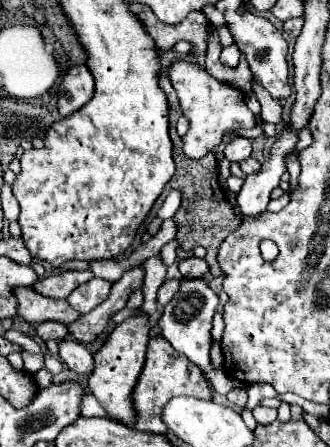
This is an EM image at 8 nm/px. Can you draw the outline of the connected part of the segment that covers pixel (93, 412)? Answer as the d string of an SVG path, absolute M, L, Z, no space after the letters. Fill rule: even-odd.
M90 392L84 394L84 402L80 402L80 408L82 408L82 416L106 416L108 418L100 402L96 402L96 398Z

